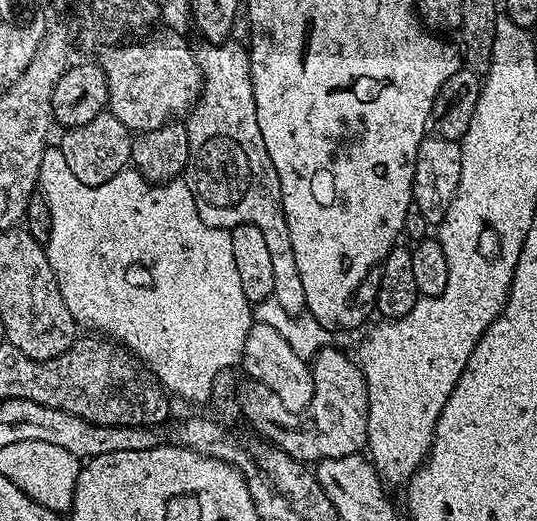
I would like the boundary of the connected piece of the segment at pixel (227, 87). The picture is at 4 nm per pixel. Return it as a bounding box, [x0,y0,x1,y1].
[185,39,307,315]

